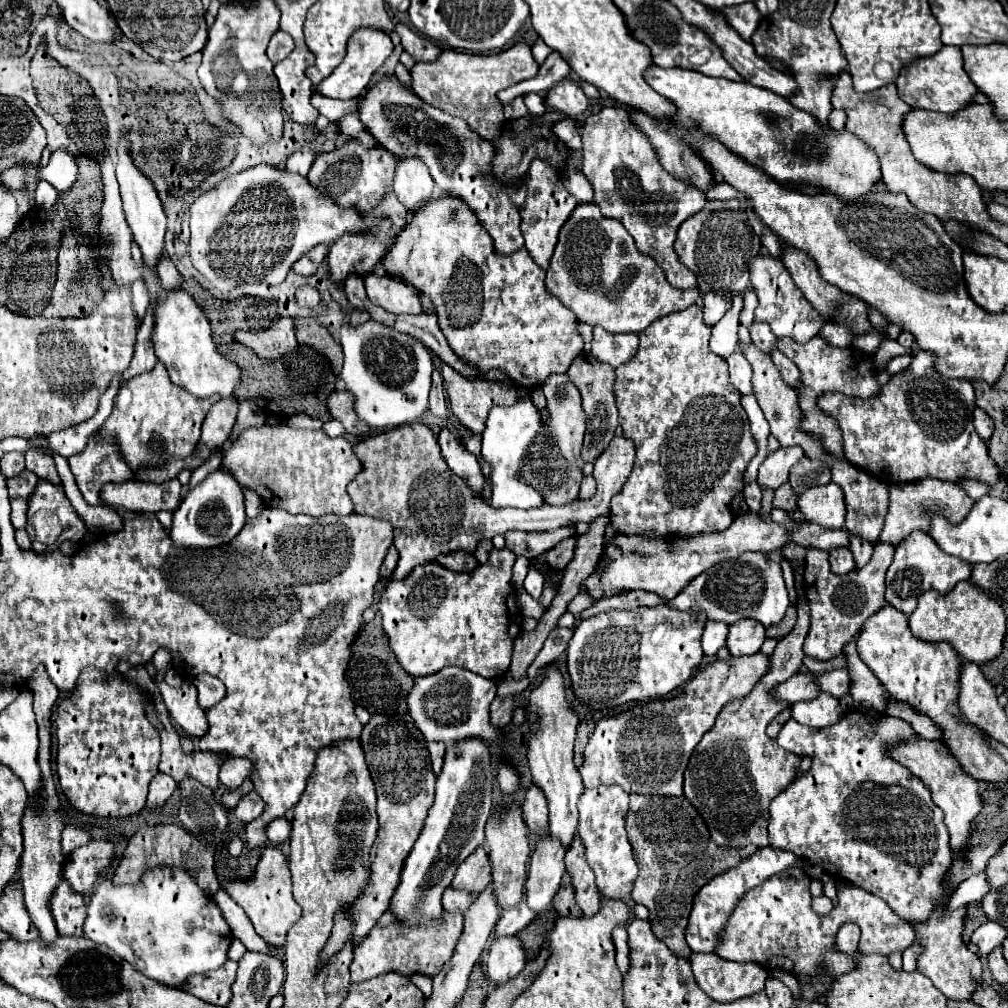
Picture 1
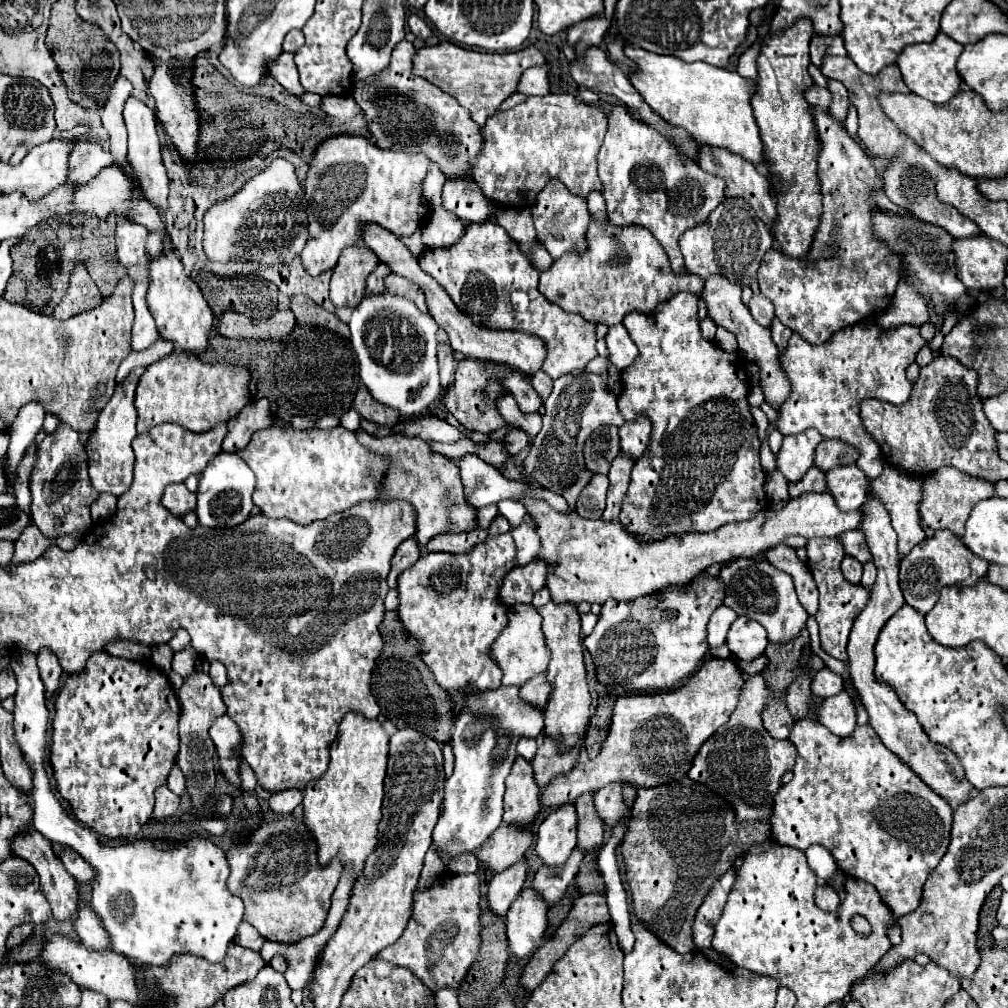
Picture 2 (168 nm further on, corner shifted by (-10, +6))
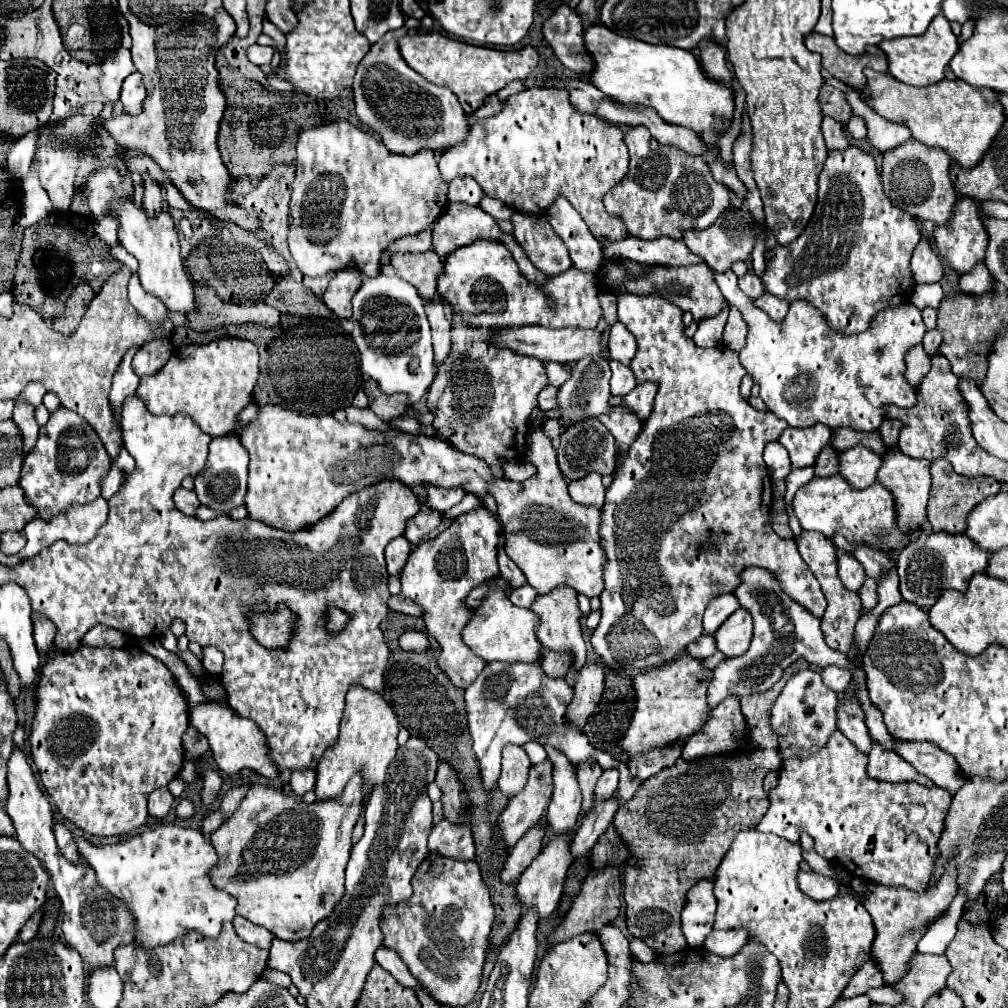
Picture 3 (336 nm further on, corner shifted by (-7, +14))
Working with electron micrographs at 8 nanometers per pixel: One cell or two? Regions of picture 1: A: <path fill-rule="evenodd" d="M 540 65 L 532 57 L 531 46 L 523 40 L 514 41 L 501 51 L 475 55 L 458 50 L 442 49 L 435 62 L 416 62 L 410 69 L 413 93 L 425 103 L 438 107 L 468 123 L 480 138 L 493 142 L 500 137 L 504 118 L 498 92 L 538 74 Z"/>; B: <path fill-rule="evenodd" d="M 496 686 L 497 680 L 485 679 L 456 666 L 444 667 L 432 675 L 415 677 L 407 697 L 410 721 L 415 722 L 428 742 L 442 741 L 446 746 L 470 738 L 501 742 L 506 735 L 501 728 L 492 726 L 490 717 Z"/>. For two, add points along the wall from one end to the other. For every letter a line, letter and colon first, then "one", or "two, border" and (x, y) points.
A: one
B: one

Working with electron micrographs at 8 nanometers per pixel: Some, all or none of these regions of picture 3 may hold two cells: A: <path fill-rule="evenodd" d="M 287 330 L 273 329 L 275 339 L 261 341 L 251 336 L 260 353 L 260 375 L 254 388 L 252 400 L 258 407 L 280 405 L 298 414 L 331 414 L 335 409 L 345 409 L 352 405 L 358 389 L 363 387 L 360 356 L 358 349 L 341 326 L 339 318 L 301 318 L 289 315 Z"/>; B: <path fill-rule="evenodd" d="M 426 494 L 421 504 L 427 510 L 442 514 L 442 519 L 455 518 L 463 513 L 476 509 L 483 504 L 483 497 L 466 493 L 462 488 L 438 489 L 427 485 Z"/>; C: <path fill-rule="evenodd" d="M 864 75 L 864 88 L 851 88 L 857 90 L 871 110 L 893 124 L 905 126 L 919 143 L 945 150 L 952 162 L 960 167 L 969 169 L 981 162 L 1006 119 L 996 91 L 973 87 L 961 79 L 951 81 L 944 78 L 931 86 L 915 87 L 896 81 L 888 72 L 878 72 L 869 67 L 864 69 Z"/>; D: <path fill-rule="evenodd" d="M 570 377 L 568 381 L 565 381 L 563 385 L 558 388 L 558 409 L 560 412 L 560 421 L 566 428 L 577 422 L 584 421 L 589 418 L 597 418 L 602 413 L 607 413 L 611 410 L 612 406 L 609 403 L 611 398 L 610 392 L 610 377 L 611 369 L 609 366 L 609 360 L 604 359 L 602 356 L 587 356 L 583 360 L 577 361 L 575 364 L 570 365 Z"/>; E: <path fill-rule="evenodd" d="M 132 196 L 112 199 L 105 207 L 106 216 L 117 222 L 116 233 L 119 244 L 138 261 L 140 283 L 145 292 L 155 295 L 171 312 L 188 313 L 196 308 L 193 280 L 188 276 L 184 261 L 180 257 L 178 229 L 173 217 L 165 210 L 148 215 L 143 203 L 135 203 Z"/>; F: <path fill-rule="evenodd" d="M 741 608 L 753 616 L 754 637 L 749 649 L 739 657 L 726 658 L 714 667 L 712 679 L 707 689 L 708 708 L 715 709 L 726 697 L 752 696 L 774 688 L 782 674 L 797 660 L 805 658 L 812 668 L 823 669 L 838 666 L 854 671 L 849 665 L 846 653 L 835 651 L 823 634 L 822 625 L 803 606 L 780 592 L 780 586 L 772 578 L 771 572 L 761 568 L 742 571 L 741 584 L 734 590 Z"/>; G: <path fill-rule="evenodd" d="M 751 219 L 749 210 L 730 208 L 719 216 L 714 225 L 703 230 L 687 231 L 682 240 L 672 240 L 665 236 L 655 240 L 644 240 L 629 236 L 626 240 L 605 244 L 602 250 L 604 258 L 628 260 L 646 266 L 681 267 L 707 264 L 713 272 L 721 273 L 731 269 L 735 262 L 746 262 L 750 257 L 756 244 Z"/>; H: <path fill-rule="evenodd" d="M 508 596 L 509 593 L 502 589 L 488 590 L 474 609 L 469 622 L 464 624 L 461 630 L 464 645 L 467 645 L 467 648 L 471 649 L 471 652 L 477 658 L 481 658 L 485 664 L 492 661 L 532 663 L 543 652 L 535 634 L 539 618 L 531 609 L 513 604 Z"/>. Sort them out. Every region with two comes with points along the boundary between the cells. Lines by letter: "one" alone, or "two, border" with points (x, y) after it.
A: one
B: two, border (466, 493), (458, 502), (442, 514)
C: one
D: one
E: one
F: one
G: two, border (682, 239), (683, 243), (706, 263)
H: one

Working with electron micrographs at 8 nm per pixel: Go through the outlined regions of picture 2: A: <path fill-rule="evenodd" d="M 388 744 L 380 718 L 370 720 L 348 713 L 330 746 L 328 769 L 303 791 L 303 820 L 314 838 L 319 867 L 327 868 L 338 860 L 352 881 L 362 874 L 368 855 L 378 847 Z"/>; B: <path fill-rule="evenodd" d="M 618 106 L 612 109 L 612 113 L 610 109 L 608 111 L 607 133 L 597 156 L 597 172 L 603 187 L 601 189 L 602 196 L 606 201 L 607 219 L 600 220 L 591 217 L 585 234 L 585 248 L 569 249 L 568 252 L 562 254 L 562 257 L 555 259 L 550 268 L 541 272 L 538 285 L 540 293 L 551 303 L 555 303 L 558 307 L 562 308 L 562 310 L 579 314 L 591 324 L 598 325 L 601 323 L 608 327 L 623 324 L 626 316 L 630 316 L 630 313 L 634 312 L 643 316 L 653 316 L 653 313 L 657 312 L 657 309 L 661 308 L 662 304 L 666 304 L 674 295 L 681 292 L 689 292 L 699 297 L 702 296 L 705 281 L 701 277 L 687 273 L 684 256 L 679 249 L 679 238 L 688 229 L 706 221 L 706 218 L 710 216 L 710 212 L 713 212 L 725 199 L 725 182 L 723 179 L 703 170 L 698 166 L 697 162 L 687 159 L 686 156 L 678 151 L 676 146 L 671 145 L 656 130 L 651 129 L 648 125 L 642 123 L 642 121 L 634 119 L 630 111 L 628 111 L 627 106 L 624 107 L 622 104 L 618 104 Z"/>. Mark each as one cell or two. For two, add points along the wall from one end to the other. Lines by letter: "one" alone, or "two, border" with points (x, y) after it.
A: one
B: two, border (607, 219), (616, 224), (644, 226), (665, 252), (671, 268), (677, 273), (686, 273)

